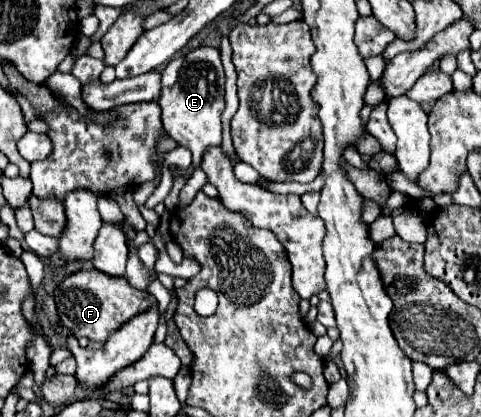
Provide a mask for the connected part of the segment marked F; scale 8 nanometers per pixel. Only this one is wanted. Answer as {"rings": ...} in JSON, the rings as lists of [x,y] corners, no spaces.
{"rings":[[[83,268],[63,278],[57,284],[53,298],[57,304],[57,314],[61,318],[61,324],[69,328],[77,338],[87,336],[89,340],[97,342],[107,342],[107,338],[115,330],[119,330],[121,324],[125,324],[131,316],[141,314],[155,302],[145,292],[131,288],[125,278],[107,276],[95,268]]]}

